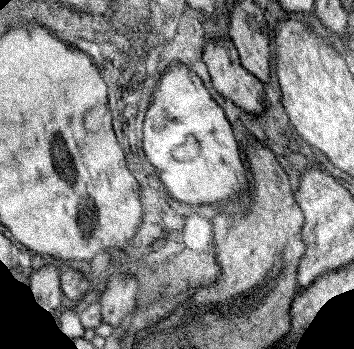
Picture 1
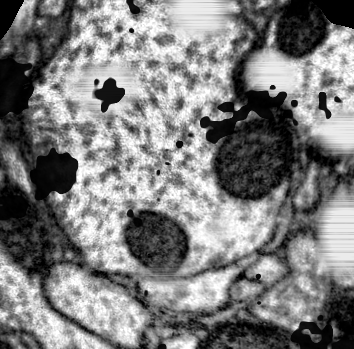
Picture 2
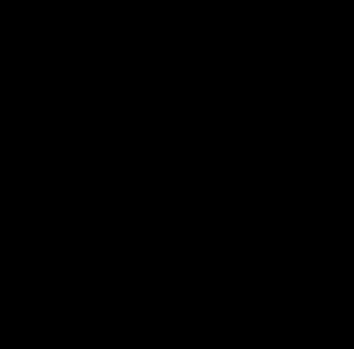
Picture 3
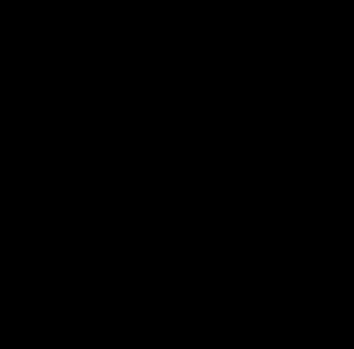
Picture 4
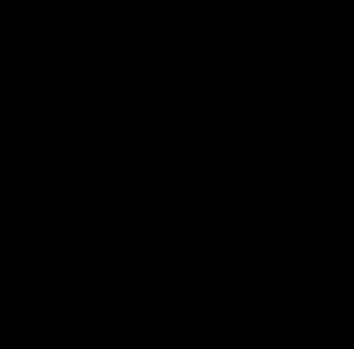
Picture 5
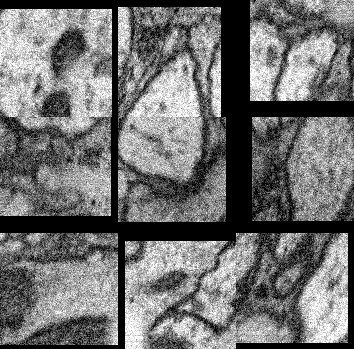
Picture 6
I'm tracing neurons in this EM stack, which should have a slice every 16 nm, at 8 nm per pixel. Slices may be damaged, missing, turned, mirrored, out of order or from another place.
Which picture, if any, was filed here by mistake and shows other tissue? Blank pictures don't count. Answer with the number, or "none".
2

